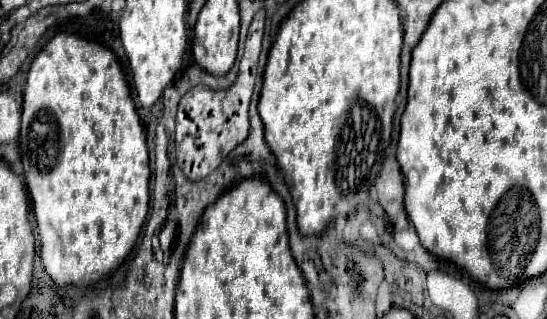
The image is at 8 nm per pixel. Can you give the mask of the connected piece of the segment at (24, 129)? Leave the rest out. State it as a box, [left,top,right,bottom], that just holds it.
[19,34,149,286]

